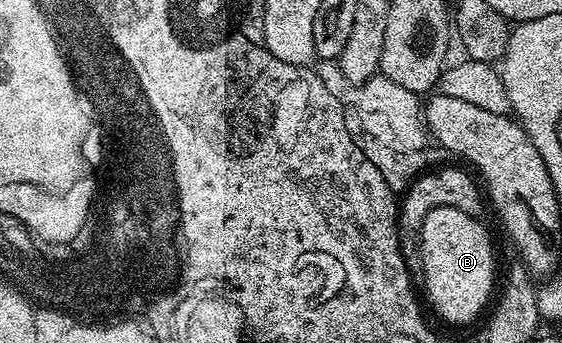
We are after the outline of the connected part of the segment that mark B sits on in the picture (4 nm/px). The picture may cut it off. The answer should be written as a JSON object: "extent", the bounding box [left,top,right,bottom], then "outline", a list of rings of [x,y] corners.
{"extent":[422,206,496,324],"outline":[[[442,206],[430,210],[426,222],[422,222],[422,287],[428,291],[433,310],[448,324],[468,324],[478,319],[496,284],[496,252],[492,249],[492,236],[484,229],[482,221],[462,210]]]}

